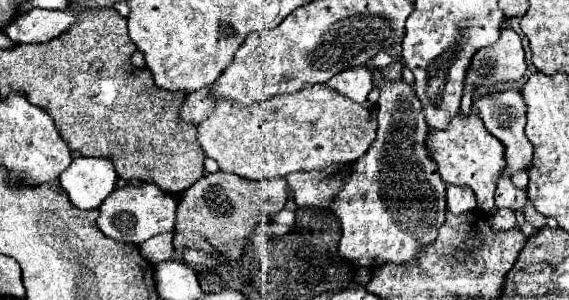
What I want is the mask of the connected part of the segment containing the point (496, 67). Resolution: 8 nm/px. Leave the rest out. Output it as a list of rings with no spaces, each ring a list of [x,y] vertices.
[[[503,28],[495,44],[481,48],[471,58],[465,86],[471,86],[473,94],[477,94],[477,90],[485,86],[489,88],[503,82],[517,82],[523,78],[525,70],[527,62],[521,38],[511,28]]]

